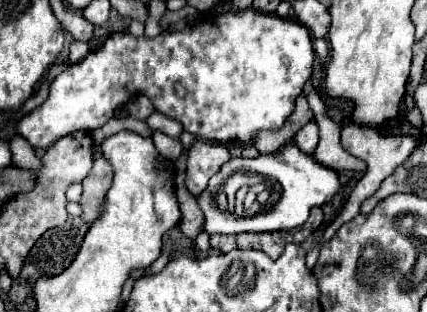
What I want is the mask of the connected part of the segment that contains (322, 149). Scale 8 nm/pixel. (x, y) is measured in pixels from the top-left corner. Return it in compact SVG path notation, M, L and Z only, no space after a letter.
M305 84L305 90L303 94L307 96L309 100L309 105L314 112L315 122L319 127L319 144L315 149L315 158L333 168L333 170L355 170L355 172L365 172L367 170L367 162L363 160L357 160L353 158L351 154L347 154L343 148L341 148L340 133L341 126L333 122L331 119L327 118L327 111L325 104L313 84Z

